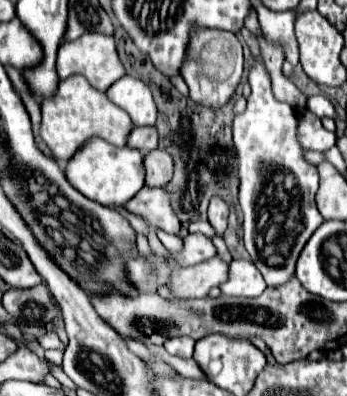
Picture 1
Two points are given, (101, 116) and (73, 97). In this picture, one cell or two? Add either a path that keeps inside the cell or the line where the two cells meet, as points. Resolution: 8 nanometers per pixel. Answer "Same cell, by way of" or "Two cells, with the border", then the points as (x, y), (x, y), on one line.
Same cell, by way of (86, 110)

